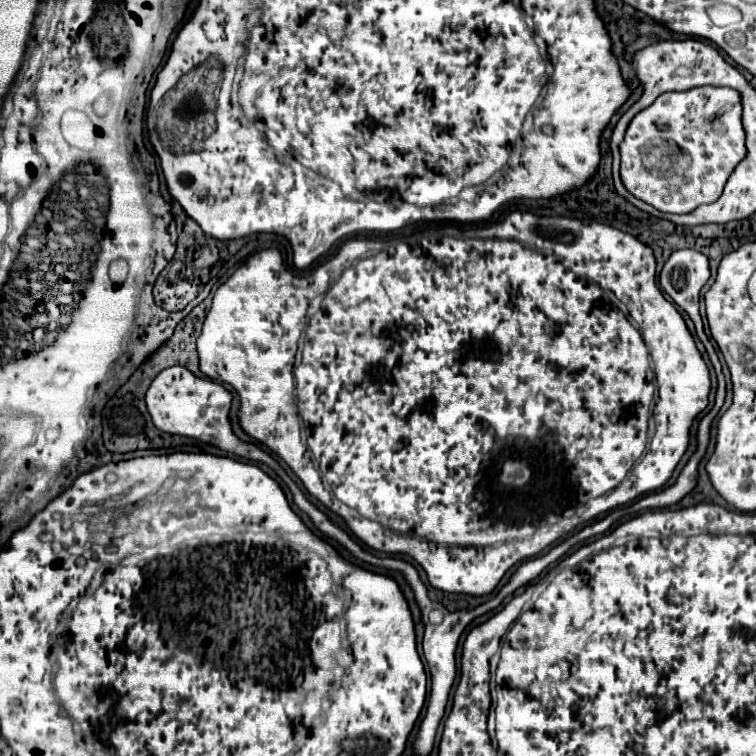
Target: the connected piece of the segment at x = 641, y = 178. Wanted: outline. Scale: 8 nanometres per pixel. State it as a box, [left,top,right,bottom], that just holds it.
[621,86,747,214]

